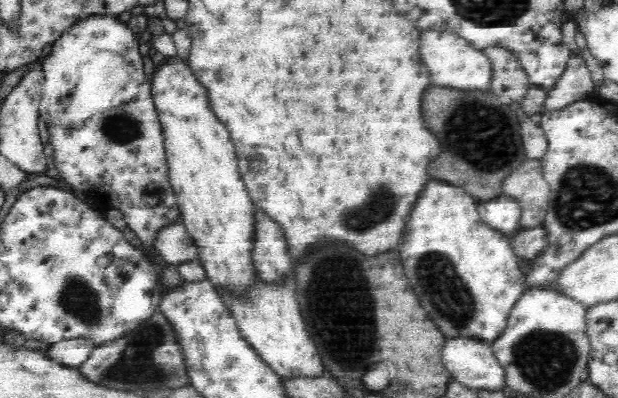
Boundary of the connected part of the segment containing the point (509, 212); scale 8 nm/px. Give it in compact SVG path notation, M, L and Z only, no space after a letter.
M501 195L484 205L478 205L478 214L483 223L496 231L512 236L518 232L521 211L519 205L509 197Z

